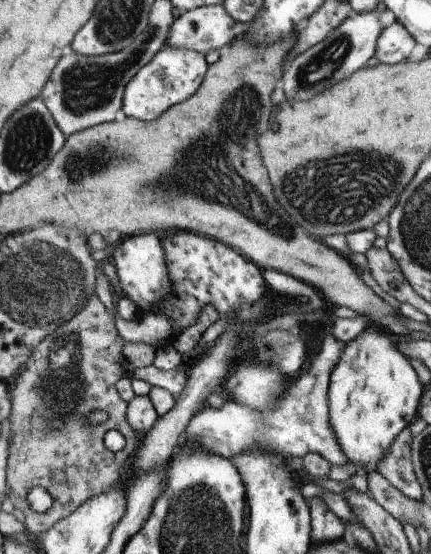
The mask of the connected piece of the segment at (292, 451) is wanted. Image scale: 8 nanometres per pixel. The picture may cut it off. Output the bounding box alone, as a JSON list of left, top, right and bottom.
[177,322,349,465]

